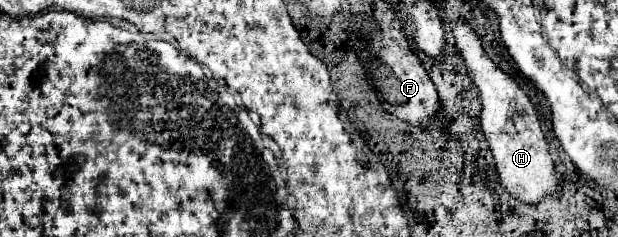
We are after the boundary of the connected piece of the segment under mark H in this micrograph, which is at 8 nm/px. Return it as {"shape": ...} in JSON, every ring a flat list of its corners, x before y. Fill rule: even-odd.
{"shape":[[460,21,454,27,454,37,460,55,468,65,468,73,474,85,480,89,482,131,494,155,502,187,522,203,540,203,546,195,552,195,558,189,558,175,554,161,548,153,548,143,540,129,534,105,530,103,528,95,518,87,518,83,510,75,500,71,492,63,492,59,488,59,486,51,482,49,480,37,474,35,474,29,470,25]]}

